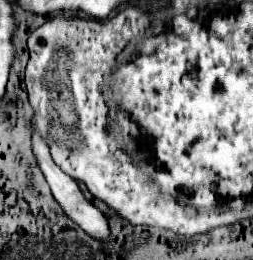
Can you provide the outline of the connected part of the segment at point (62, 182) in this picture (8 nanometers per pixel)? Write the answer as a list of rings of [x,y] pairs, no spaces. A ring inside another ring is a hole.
[[[33,129],[33,151],[35,151],[39,167],[53,191],[53,197],[57,199],[57,203],[61,205],[65,215],[71,221],[75,221],[77,225],[81,225],[81,229],[85,233],[89,233],[89,237],[93,237],[97,241],[109,241],[111,231],[109,231],[107,217],[89,199],[85,199],[85,195],[81,193],[75,179],[65,175],[51,161],[49,147],[45,145],[45,141],[41,141],[41,137],[37,137],[35,129]]]

